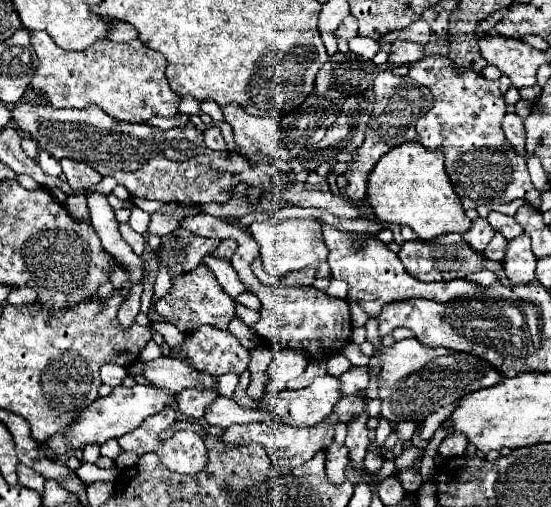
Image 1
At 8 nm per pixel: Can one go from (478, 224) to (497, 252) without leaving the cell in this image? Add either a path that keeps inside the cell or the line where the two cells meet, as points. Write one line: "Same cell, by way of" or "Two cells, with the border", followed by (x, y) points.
Two cells, with the border (484, 252), (484, 250), (487, 248), (487, 245), (491, 242), (493, 235), (495, 235), (496, 232)

